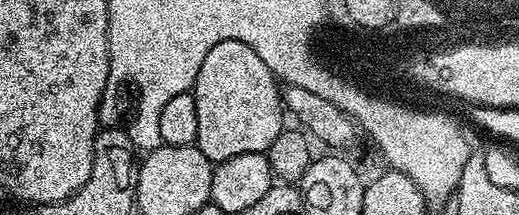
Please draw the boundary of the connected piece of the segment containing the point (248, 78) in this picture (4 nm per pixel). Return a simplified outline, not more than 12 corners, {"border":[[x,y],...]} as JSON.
{"border":[[246,43],[210,47],[194,86],[196,148],[267,154],[281,90]]}

